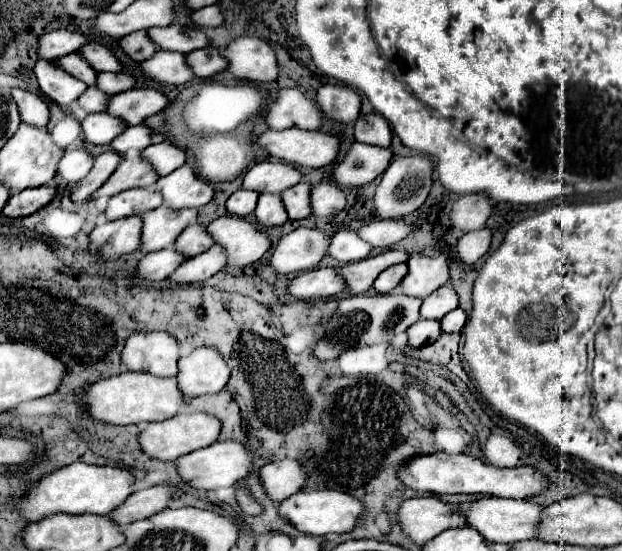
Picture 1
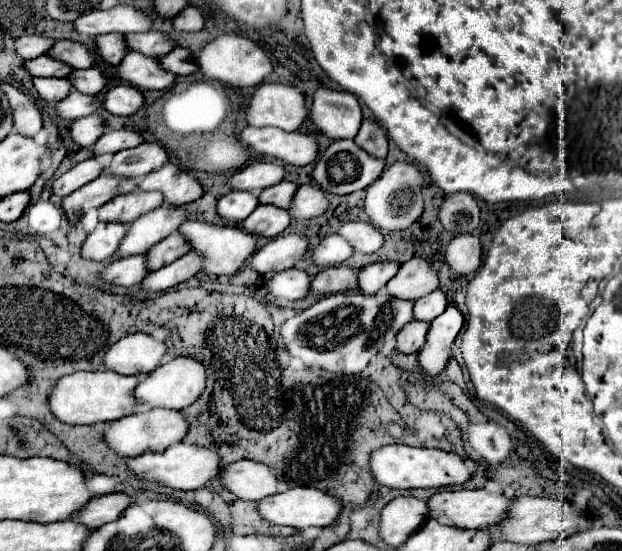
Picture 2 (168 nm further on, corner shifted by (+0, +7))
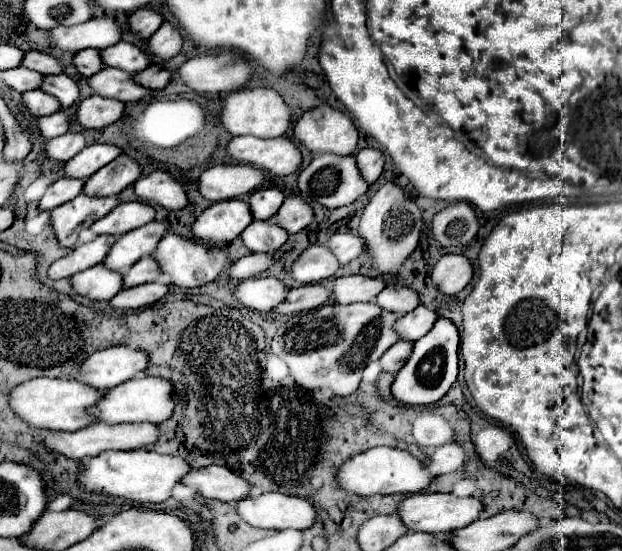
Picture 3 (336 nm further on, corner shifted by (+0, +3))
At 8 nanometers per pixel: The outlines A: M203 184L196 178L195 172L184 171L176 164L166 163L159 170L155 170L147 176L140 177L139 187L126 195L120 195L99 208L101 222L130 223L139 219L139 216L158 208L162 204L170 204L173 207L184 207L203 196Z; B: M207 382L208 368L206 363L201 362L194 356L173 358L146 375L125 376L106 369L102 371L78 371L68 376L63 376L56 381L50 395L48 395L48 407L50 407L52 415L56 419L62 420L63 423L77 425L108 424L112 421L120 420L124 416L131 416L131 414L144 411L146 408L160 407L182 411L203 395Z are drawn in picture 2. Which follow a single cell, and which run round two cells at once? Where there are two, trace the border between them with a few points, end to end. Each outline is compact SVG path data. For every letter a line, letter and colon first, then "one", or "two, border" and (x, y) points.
A: two, border (138, 189), (157, 190), (162, 195), (165, 203)
B: two, border (144, 375), (135, 386), (133, 395), (145, 408)

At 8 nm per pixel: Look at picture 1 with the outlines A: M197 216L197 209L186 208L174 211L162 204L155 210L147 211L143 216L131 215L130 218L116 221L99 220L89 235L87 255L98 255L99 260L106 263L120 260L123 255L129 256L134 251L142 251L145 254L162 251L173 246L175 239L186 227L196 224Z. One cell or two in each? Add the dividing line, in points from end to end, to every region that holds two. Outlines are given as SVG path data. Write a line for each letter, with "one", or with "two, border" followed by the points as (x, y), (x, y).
A: two, border (142, 216), (139, 233), (138, 250)

